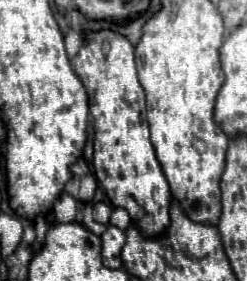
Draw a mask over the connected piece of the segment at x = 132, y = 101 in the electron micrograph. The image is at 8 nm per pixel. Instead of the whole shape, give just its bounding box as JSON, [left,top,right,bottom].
[71,29,171,235]

